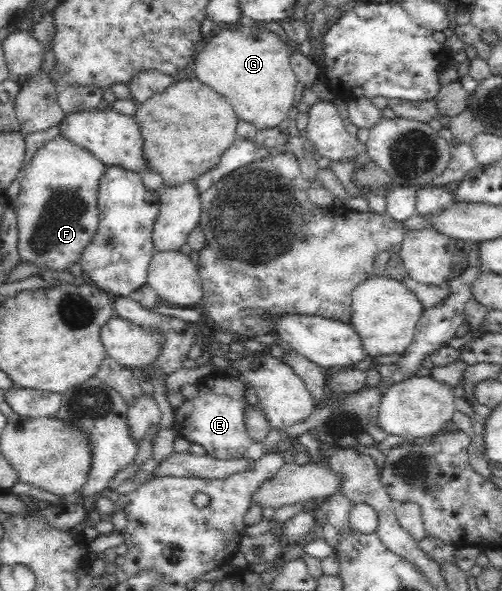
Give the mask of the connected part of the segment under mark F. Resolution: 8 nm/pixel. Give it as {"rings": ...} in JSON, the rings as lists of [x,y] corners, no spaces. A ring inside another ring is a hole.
{"rings":[[[57,135],[42,145],[24,170],[17,198],[17,250],[19,262],[34,263],[52,271],[66,271],[70,265],[80,263],[82,251],[90,245],[99,225],[99,181],[107,166],[92,153],[72,141]]]}

